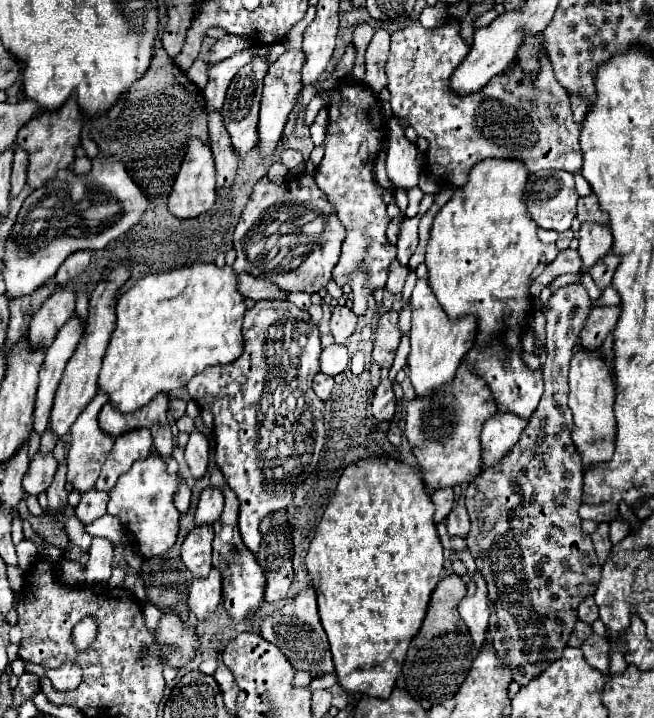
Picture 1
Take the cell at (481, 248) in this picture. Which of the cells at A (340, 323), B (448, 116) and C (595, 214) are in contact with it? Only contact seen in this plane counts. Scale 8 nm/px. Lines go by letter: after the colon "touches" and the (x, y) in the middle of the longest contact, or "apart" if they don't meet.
A: apart
B: touches (495, 158)
C: apart

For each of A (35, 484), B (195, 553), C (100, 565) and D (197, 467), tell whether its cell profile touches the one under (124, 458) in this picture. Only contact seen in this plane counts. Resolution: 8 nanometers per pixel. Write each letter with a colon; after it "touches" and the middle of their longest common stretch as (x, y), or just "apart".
A: apart
B: apart
C: apart
D: apart

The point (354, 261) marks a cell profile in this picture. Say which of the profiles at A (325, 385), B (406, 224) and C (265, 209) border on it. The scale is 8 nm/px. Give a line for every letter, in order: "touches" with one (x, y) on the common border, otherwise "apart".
A: apart
B: touches (396, 252)
C: touches (336, 217)

